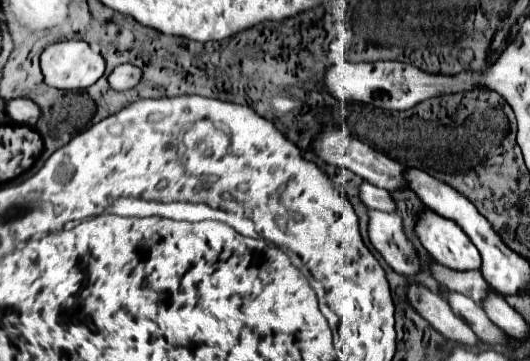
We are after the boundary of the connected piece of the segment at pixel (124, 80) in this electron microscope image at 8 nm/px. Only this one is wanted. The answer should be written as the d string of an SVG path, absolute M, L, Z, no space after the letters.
M125 63L125 65L117 65L107 79L109 79L109 85L115 91L125 91L125 89L135 87L141 81L141 75L143 73L139 71L139 67L131 65L131 63Z

